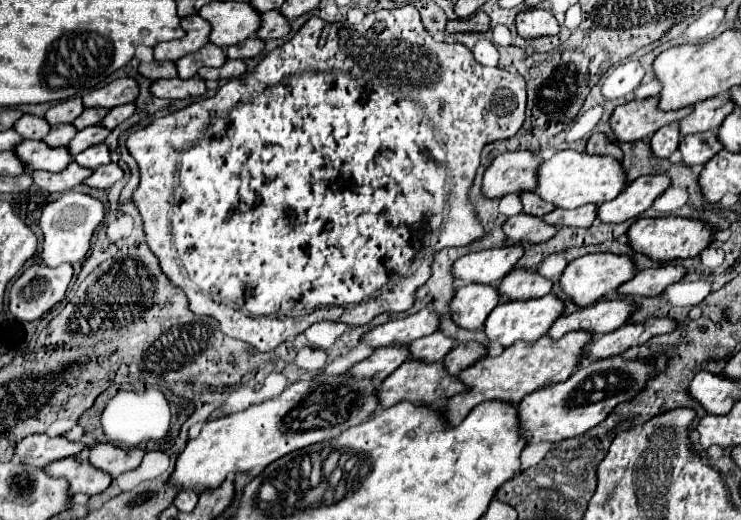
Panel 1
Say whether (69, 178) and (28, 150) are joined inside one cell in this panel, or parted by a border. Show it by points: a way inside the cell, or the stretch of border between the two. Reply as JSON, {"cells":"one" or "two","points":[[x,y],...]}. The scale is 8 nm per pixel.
{"cells":"two","points":[[31,173],[37,169],[50,172],[59,172],[63,169],[68,168],[68,166],[72,164],[72,162],[75,160]]}

